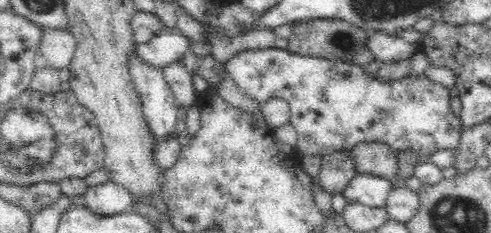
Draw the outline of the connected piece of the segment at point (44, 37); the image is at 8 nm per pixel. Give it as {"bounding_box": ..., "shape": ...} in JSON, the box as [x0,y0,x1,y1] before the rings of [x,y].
{"bounding_box":[41,27,76,68],"shape":[[[41,27],[41,46],[47,66],[67,68],[76,50],[76,39],[68,29],[50,29]]]}

